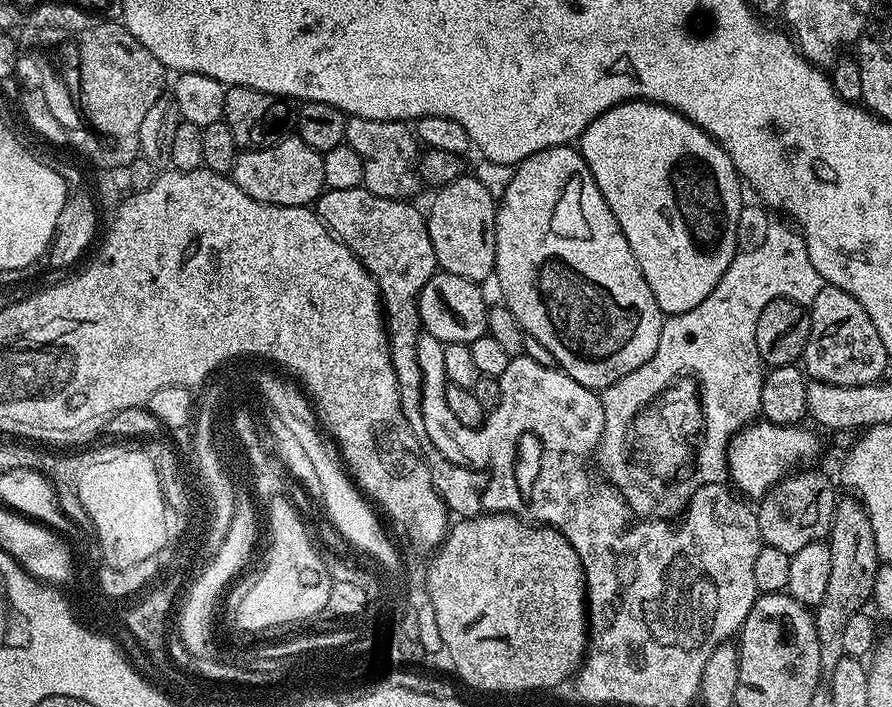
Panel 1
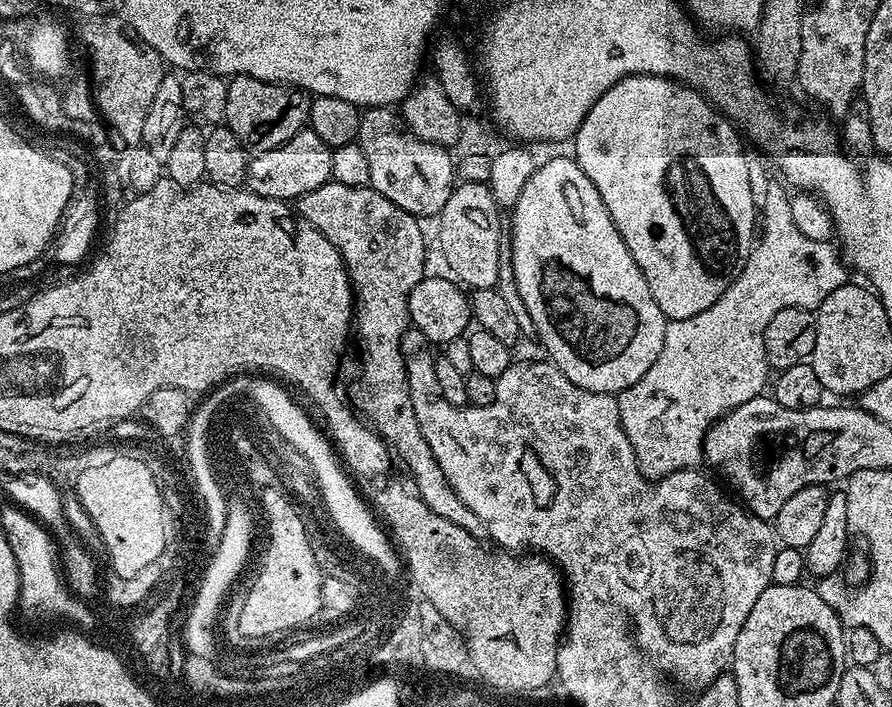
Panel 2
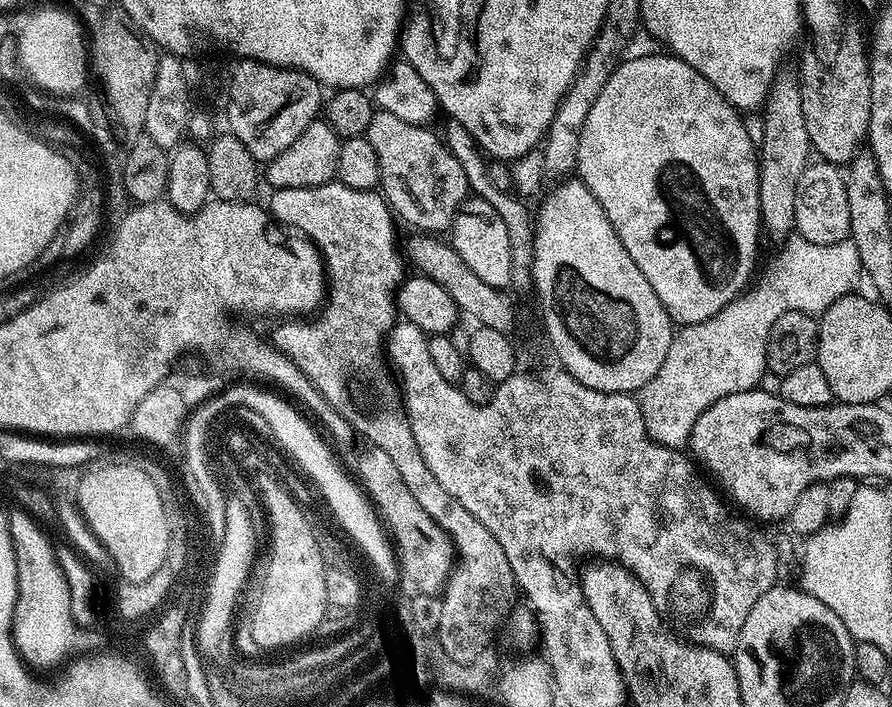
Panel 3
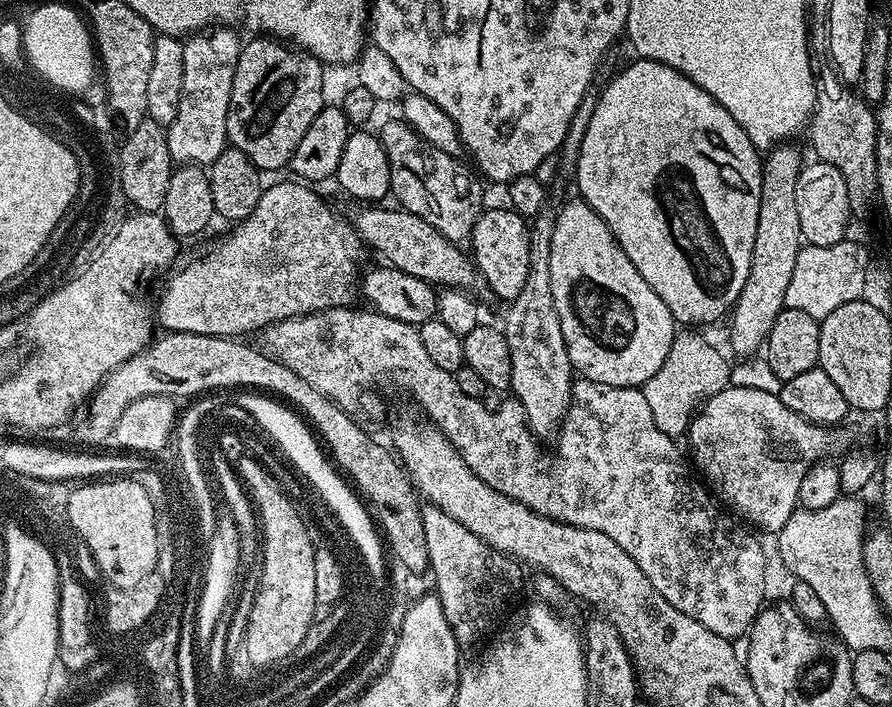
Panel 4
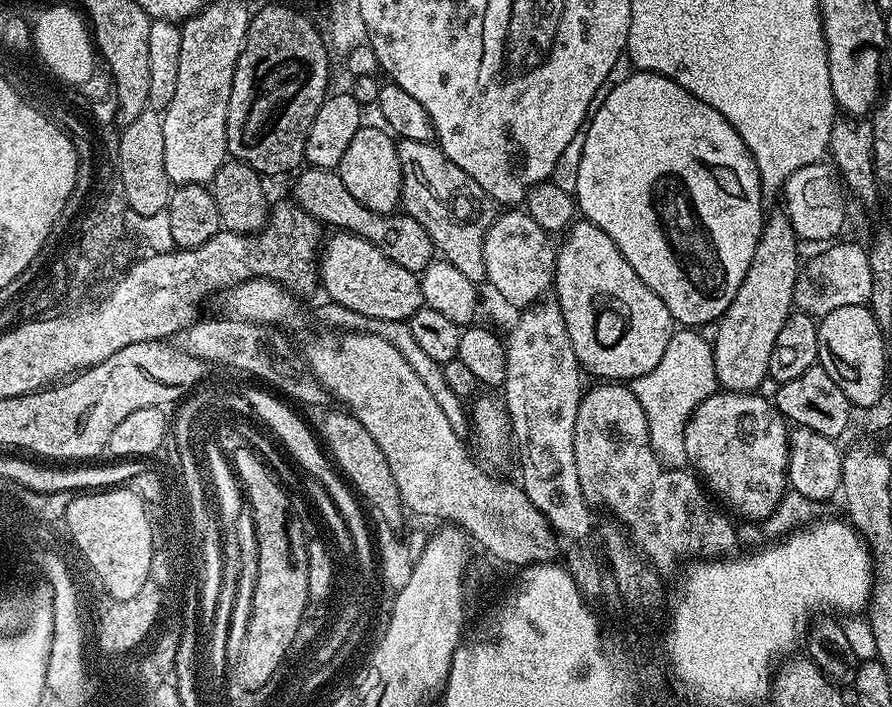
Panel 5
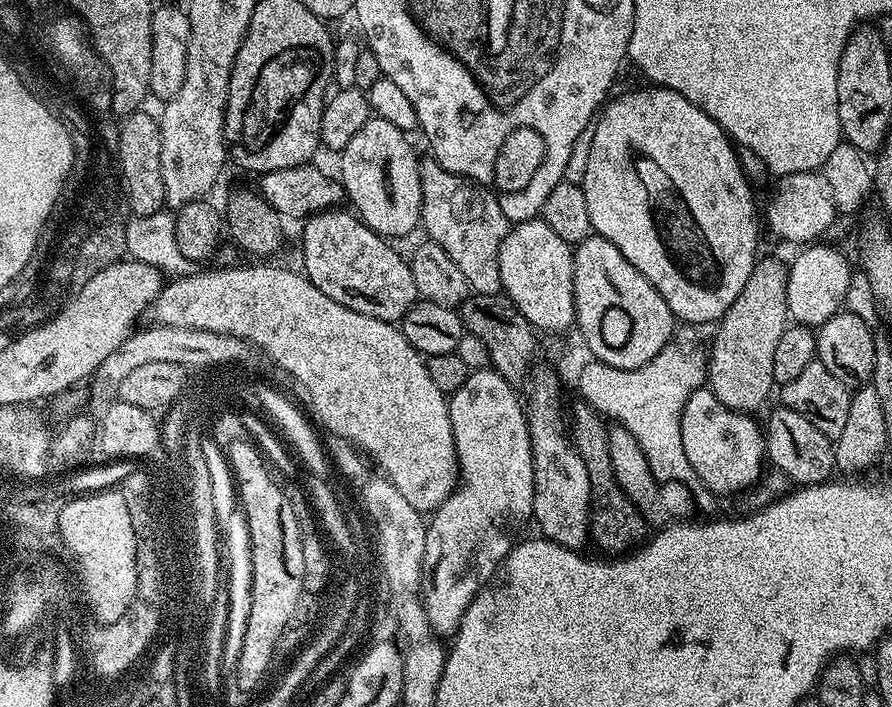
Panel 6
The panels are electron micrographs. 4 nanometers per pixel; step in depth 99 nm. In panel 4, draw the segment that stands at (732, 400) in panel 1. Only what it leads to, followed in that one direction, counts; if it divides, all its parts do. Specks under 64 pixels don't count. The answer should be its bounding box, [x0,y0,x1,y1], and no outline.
[787,238,869,321]

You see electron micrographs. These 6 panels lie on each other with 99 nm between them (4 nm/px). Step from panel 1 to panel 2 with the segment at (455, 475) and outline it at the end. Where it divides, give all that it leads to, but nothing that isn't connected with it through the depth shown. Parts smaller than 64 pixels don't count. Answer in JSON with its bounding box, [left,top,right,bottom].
[295,179,485,537]

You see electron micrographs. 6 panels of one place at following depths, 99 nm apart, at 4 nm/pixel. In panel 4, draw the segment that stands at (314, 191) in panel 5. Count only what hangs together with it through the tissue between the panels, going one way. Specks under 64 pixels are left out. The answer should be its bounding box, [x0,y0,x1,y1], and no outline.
[354,206,485,294]

